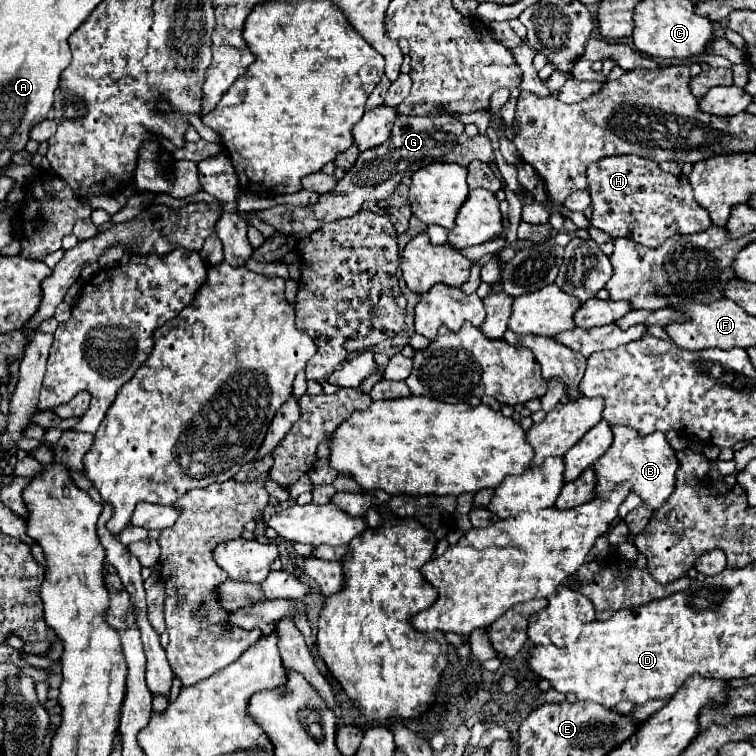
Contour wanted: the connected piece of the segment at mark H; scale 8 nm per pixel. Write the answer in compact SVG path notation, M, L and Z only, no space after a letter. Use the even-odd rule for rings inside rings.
M610 156L594 162L586 176L594 206L590 224L612 238L622 236L636 244L656 248L672 234L694 234L712 224L708 212L694 200L690 182L684 176L662 172L652 160L640 156Z

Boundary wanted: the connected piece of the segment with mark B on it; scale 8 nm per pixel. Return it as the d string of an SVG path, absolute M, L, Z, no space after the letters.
M614 426L612 432L614 432L612 446L592 466L598 474L596 494L598 496L610 494L614 486L628 480L632 484L632 492L636 492L644 500L644 504L648 504L652 510L658 510L676 488L676 472L680 468L676 452L672 450L666 436L660 432L650 436L640 436L636 430L624 426Z

